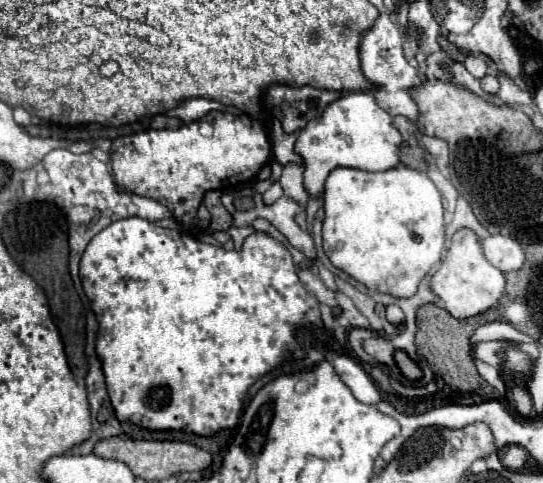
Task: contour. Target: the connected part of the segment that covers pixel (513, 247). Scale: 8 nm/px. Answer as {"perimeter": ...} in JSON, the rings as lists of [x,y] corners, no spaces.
{"perimeter":[[[502,234],[488,236],[482,240],[482,248],[490,264],[494,264],[496,268],[502,268],[504,272],[520,270],[526,262],[526,252],[522,244],[510,236],[502,236]]]}

